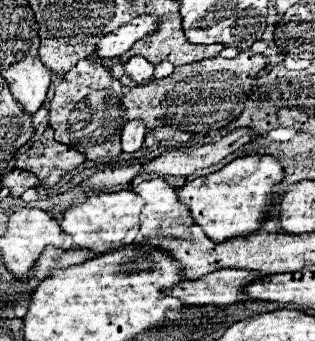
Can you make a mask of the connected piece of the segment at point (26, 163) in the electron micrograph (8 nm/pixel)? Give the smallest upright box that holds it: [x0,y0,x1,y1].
[17,132,85,186]

